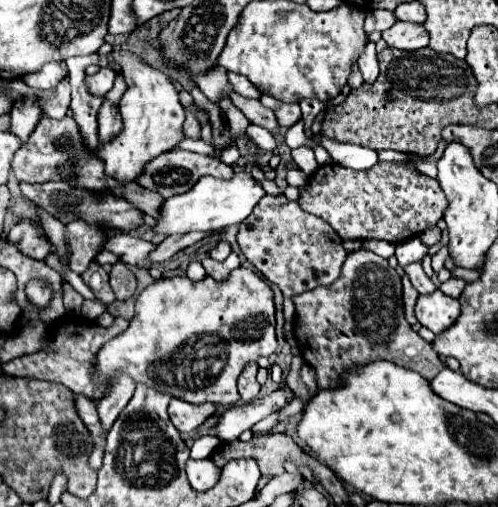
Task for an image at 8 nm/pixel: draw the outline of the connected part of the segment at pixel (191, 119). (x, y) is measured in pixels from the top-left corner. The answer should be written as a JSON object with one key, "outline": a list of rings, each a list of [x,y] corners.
{"outline":[[[197,103],[185,107],[185,113],[187,113],[185,123],[183,123],[183,135],[185,135],[185,137],[195,139],[195,141],[201,139],[201,123],[199,123],[199,119],[197,119],[197,113],[203,113],[203,111],[205,111],[205,109],[201,109]]]}

